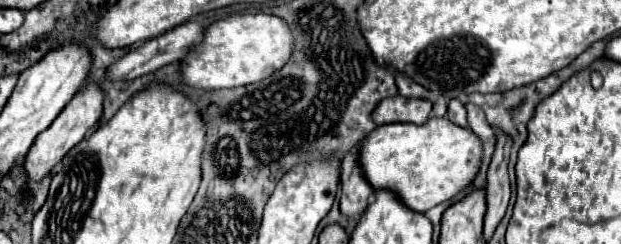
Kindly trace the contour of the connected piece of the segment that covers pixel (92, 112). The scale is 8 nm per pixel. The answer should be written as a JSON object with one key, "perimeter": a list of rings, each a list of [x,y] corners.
{"perimeter":[[[90,83],[82,91],[78,91],[76,97],[72,97],[70,105],[66,105],[66,109],[56,117],[54,125],[50,125],[50,129],[46,129],[36,137],[34,145],[30,147],[30,153],[26,155],[26,173],[32,181],[40,181],[48,173],[56,171],[56,165],[62,161],[62,157],[74,145],[78,145],[84,139],[86,131],[90,131],[102,117],[102,101],[104,101],[104,91],[96,83]]]}

